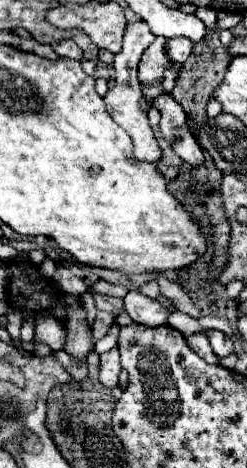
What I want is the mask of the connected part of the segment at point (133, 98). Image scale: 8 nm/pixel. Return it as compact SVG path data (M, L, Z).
M135 20L135 22L131 22L127 26L125 36L123 36L123 48L121 48L121 52L115 54L115 82L117 84L103 98L105 106L107 106L107 112L133 138L133 146L135 146L133 154L135 154L135 158L145 160L145 162L157 162L161 158L161 148L159 148L157 138L153 136L153 130L151 130L149 120L147 120L147 110L149 110L151 104L145 100L143 88L139 84L139 78L137 78L137 64L139 64L143 52L153 44L153 40L155 40L155 36L149 32L149 26L143 20Z

